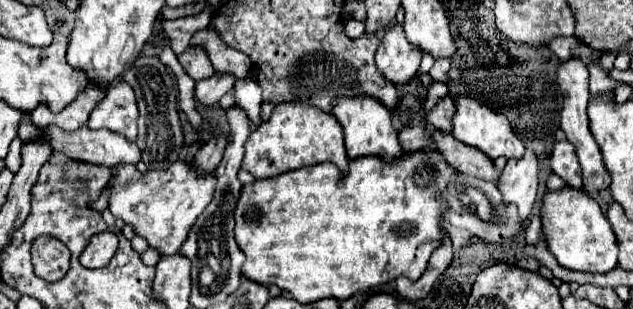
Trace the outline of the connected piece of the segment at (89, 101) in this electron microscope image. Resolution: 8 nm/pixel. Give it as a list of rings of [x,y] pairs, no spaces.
[[[86,90],[86,94],[78,94],[78,98],[74,102],[70,102],[70,106],[66,106],[66,110],[58,112],[58,114],[50,114],[50,110],[46,110],[46,106],[38,106],[38,110],[34,110],[32,118],[34,118],[34,122],[38,122],[38,126],[62,126],[64,130],[78,130],[78,126],[84,126],[88,122],[92,108],[102,98],[104,98],[104,94],[98,94],[98,90]]]

